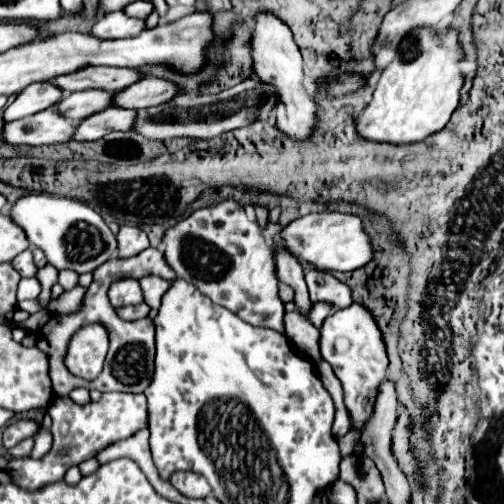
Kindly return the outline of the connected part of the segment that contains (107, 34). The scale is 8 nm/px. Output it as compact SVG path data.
M112 11L112 13L104 13L98 19L98 23L92 29L92 35L100 39L126 39L140 35L144 29L146 29L144 19L132 19L122 11Z

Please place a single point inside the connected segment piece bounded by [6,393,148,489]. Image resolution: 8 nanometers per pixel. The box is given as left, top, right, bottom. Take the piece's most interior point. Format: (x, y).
(80, 432)

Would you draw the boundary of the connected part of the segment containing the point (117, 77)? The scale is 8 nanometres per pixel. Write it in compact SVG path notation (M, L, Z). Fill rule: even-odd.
M84 67L70 75L60 75L56 79L50 79L50 83L56 85L64 93L86 91L86 89L102 89L102 91L116 93L116 91L122 91L124 87L132 85L138 77L140 77L140 73L136 69Z

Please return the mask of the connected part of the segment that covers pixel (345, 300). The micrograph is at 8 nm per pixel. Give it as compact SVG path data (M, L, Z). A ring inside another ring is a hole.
M308 269L304 277L306 277L306 285L308 285L308 291L310 291L312 303L324 299L324 301L334 303L338 309L344 309L344 307L348 307L348 303L352 303L350 287L340 283L332 273Z

